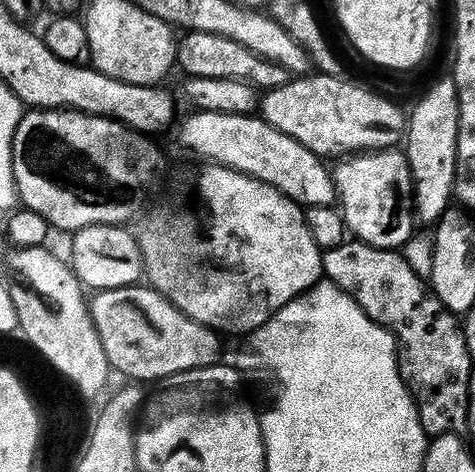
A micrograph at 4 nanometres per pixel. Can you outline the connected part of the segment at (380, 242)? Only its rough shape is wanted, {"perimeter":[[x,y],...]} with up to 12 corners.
{"perimeter":[[398,147],[333,168],[354,239],[402,249],[417,228]]}

